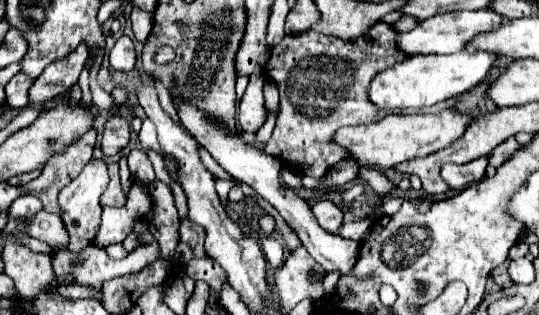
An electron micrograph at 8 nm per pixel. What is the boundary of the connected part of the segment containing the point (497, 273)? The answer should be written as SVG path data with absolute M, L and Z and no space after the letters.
M505 262L496 269L494 269L493 272L491 273L494 282L497 283L502 288L508 288L514 284L514 282L512 281L508 274L507 269L508 263Z

